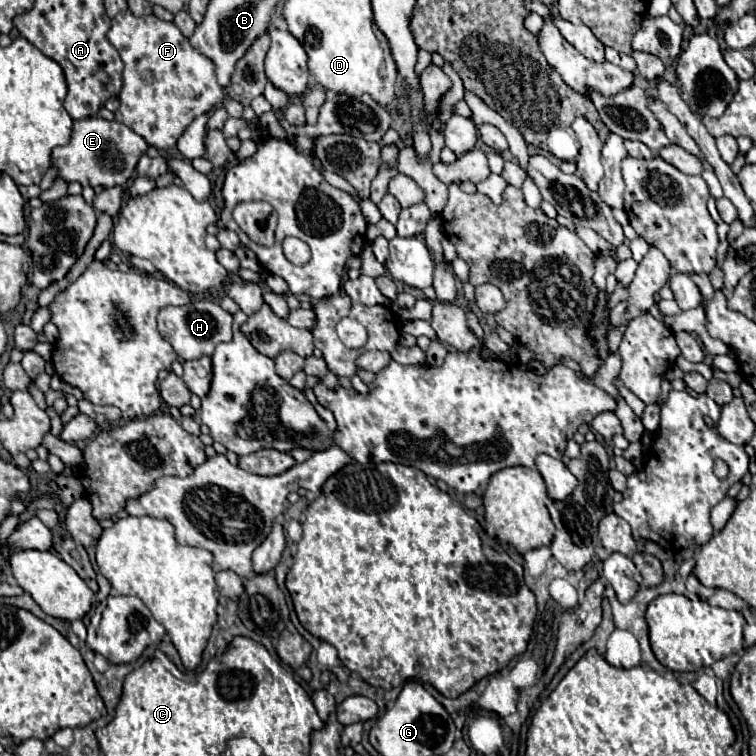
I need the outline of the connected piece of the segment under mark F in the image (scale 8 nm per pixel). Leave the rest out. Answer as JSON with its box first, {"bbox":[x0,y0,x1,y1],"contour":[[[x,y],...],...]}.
{"bbox":[108,10,224,150],"contour":[[[124,10],[112,20],[108,40],[124,62],[116,120],[130,126],[150,146],[160,150],[176,146],[178,138],[198,116],[222,104],[224,94],[214,78],[214,62],[194,50],[174,22],[164,22],[154,14],[138,18]]]}

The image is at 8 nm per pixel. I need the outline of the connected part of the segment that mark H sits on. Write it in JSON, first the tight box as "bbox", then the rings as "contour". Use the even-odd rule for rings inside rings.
{"bbox":[158,300,232,360],"contour":[[[196,300],[188,306],[164,306],[158,312],[158,332],[174,352],[184,360],[196,360],[202,356],[210,356],[218,342],[226,342],[232,338],[232,314],[224,312],[216,302]]]}

